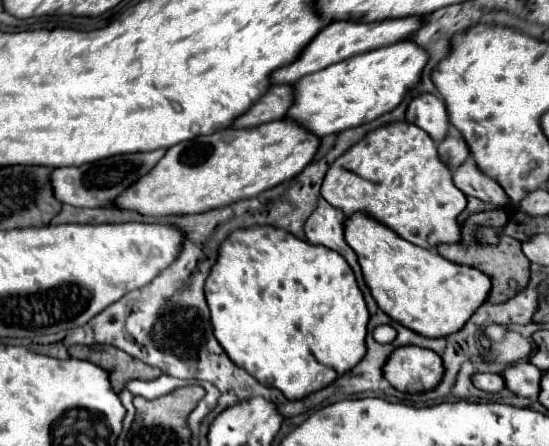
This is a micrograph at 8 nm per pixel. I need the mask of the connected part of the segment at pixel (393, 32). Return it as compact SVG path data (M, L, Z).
M422 17L384 19L384 21L376 21L376 23L350 23L350 21L330 23L330 25L326 25L326 29L322 29L322 33L318 33L318 37L314 37L314 41L310 41L310 45L306 45L306 49L302 49L302 57L298 57L298 61L294 61L294 65L284 65L282 69L278 69L278 73L274 73L274 77L270 79L270 85L278 85L278 83L292 85L300 77L316 73L316 71L320 71L332 63L344 61L352 55L366 53L370 49L378 49L378 47L386 47L392 43L404 41L420 25L422 25Z

